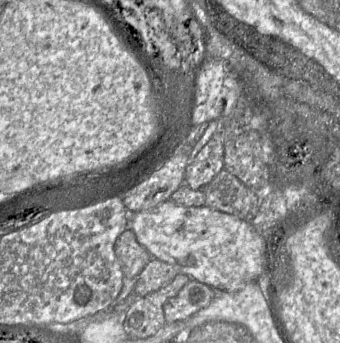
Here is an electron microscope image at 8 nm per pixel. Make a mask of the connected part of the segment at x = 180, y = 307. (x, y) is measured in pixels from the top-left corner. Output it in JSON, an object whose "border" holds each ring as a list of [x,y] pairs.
{"border":[[[190,280],[163,306],[166,323],[185,320],[199,310],[207,307],[215,298],[217,291],[197,280]]]}

